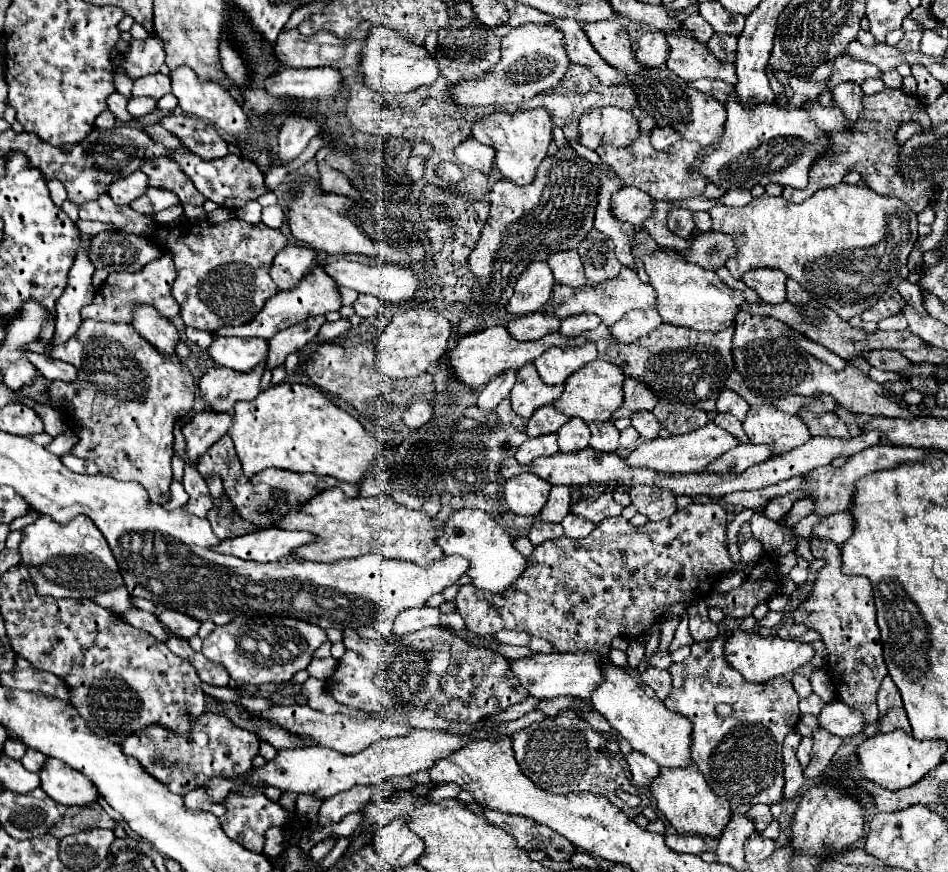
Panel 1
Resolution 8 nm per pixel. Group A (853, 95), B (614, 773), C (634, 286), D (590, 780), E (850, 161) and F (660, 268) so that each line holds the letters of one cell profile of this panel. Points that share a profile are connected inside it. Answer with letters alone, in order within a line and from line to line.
A
B D
C
E
F

